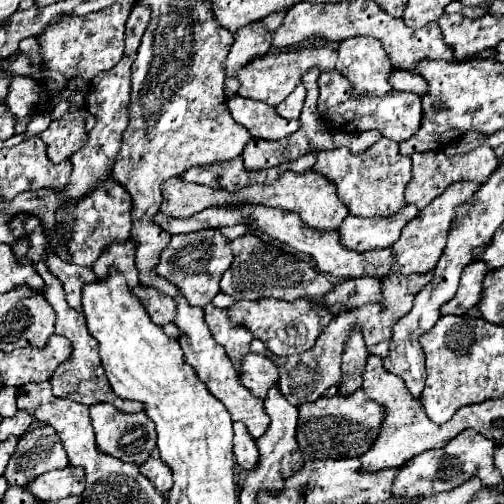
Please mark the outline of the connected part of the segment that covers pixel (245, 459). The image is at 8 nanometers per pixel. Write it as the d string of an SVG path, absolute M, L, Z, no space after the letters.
M233 424L233 430L235 430L233 452L235 452L237 464L243 466L245 470L255 468L259 462L259 450L257 450L253 436L247 432L247 428L243 424Z

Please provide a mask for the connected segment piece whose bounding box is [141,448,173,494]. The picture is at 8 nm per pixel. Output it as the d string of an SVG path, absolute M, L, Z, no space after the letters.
M153 448L153 452L149 454L147 462L141 466L141 474L147 476L159 488L159 492L167 494L171 490L171 484L173 484L171 468L159 458L159 450L157 448Z

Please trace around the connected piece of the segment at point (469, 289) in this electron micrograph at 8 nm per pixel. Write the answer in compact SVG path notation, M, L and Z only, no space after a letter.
M479 262L467 264L467 268L463 268L463 274L461 274L461 286L459 286L457 294L447 304L441 306L441 316L465 314L469 308L473 308L479 302L481 282L487 272L489 272L489 268L485 264L479 264Z

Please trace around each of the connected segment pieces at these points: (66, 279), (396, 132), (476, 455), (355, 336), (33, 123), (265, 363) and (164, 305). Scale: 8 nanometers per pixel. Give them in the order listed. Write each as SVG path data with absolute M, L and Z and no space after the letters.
M49 256L47 258L47 266L51 268L51 274L57 276L63 282L67 304L73 310L81 312L81 290L83 290L83 286L87 282L93 282L93 278L95 278L93 270L63 262L59 256Z
M337 70L323 72L317 80L319 84L319 114L323 122L329 128L341 130L341 132L363 132L363 130L379 130L385 138L403 142L409 136L413 136L419 130L421 118L423 118L423 108L421 108L421 98L419 94L405 94L405 92L387 92L387 96L379 98L367 98L367 100L357 100L351 96L351 84L347 84L345 76L339 74Z
M467 428L459 436L455 436L449 444L437 450L427 450L423 454L413 456L407 460L401 468L395 470L395 482L393 482L393 496L395 498L409 498L409 500L423 500L427 496L435 496L445 490L453 490L471 476L479 476L485 486L497 486L503 484L503 478L499 470L493 466L493 450L495 444L487 440L485 436L479 436L479 432Z
M359 332L351 334L351 340L347 340L347 348L343 352L343 384L337 384L337 392L351 396L353 392L357 392L363 384L363 372L365 372L365 364L367 364L367 348L363 344L363 336L359 336Z
M36 114L31 121L29 122L26 132L25 132L25 140L34 136L35 134L41 134L45 131L52 120L49 118L48 115L45 114Z
M251 352L243 358L241 384L247 386L257 398L263 398L271 388L271 384L277 384L277 380L279 380L279 370L269 358L255 356Z
M135 286L133 288L133 296L139 298L141 306L147 310L149 318L157 324L169 324L173 322L173 314L175 314L175 302L167 296L163 296L159 290L151 288L151 286Z

